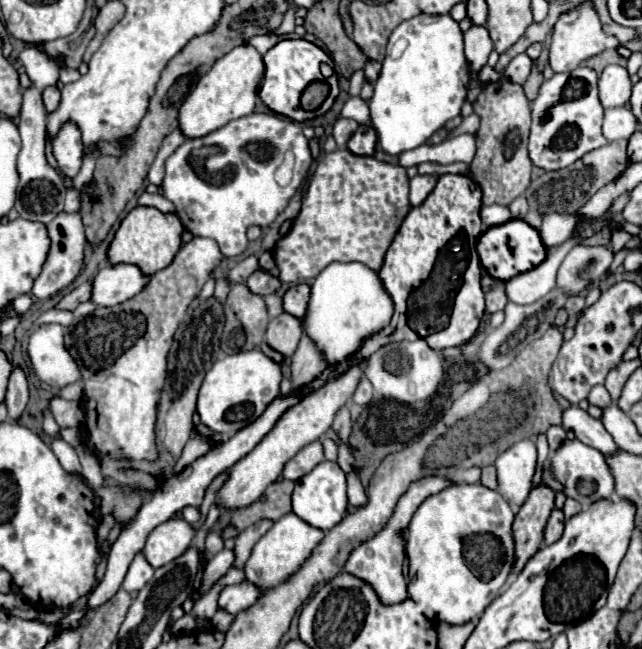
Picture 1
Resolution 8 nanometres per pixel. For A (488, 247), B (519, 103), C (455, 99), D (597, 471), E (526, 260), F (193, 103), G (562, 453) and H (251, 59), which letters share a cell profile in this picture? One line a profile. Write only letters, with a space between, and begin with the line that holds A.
A E
B
C
D G
F H

